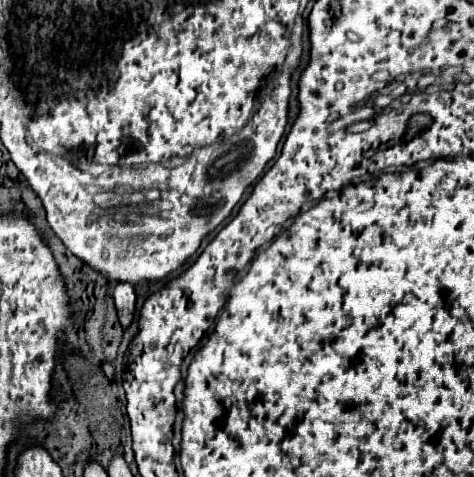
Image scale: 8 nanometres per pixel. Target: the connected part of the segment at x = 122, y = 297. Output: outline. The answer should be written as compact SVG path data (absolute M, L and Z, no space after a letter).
M117 284L115 292L113 292L113 300L115 300L115 308L117 308L117 316L119 322L123 326L123 330L129 328L129 324L133 322L133 314L135 314L135 292L131 284Z

